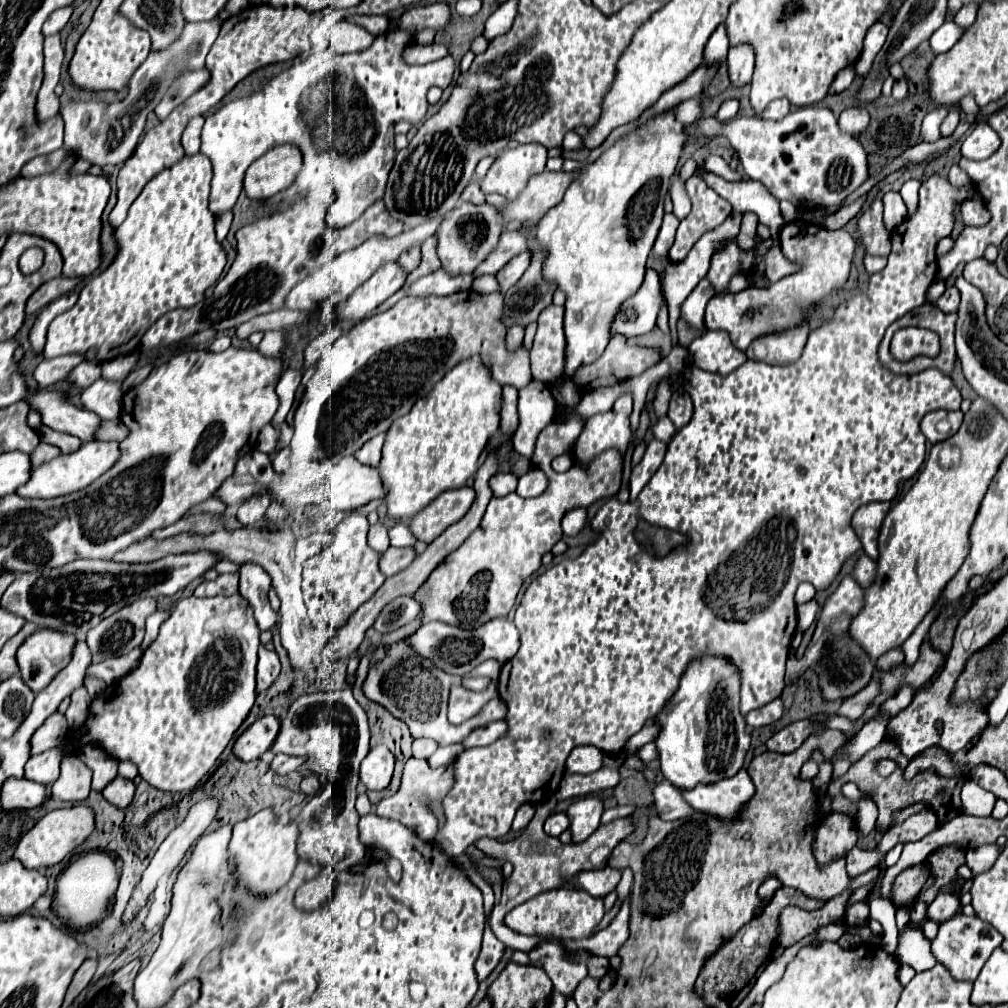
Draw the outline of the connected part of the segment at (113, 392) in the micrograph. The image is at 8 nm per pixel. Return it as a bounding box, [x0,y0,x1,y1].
[81,380,124,420]

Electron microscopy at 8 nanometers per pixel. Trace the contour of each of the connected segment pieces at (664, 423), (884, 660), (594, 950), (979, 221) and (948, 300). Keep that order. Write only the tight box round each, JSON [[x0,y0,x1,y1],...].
[[651,416,675,442],[877,648,903,670],[561,902,629,958],[961,200,991,226],[935,286,961,314]]

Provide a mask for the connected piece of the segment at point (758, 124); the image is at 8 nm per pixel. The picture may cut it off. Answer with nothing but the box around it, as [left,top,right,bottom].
[687,106,869,208]

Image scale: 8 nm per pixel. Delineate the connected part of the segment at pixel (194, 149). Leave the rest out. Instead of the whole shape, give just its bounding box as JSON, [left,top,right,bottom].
[181,117,205,154]

